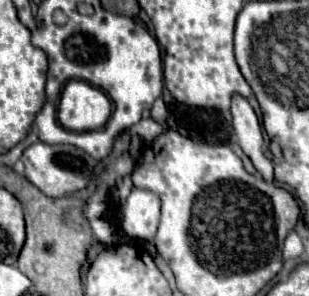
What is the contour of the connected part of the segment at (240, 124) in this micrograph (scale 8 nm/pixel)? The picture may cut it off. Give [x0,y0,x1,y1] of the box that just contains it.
[232,96,274,182]

